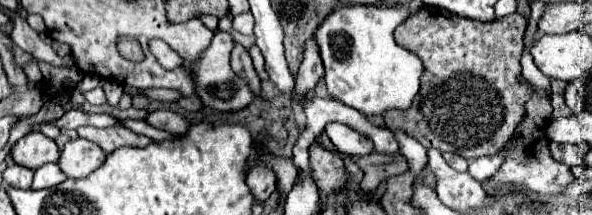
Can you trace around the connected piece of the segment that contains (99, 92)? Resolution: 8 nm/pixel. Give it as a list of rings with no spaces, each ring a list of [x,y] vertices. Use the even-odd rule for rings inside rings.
[[[101,86],[84,92],[84,97],[86,97],[88,103],[92,103],[92,105],[104,105],[104,103],[106,103],[105,93]]]

